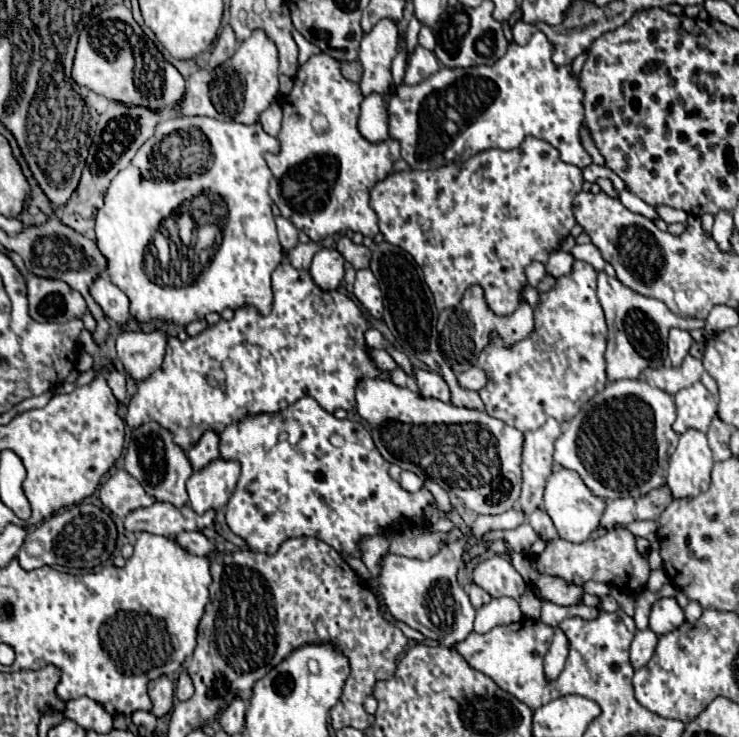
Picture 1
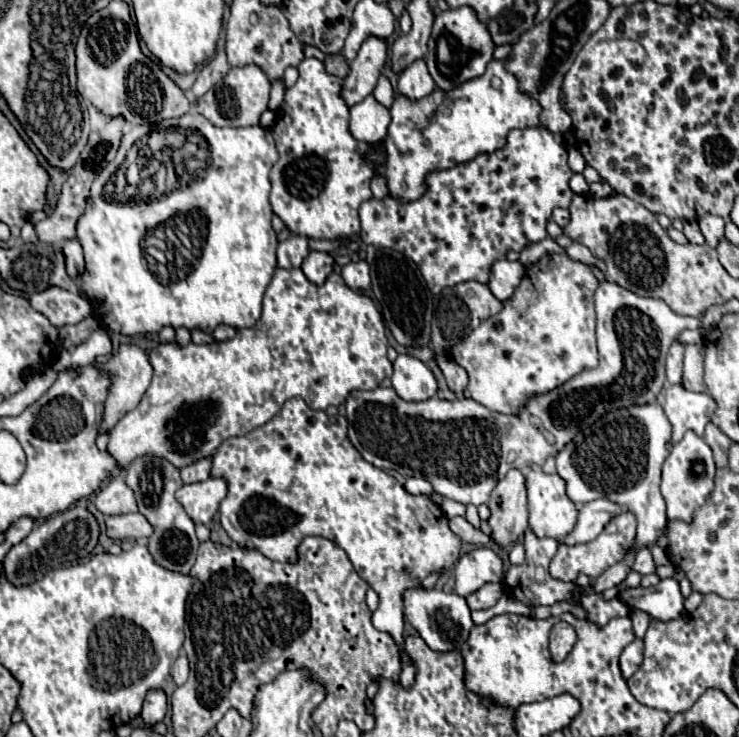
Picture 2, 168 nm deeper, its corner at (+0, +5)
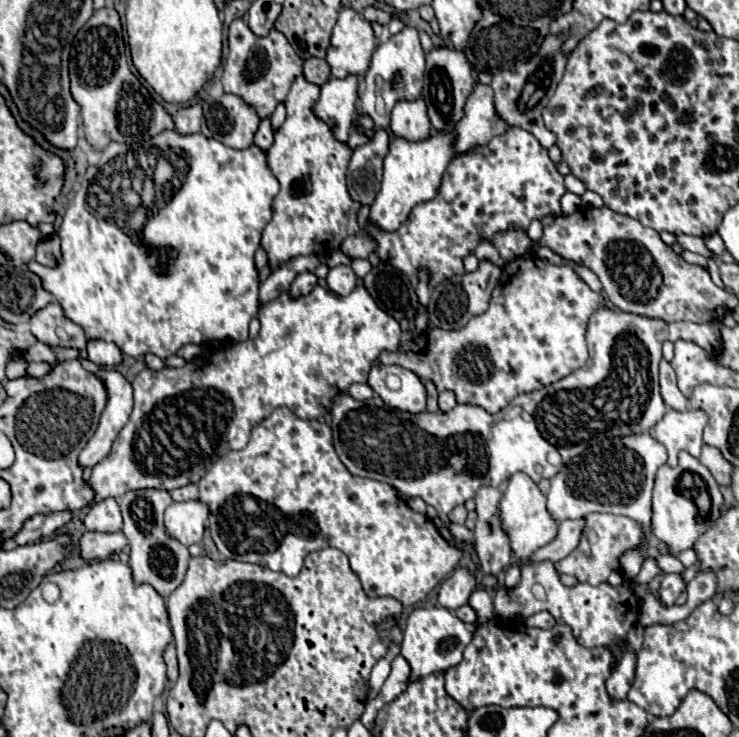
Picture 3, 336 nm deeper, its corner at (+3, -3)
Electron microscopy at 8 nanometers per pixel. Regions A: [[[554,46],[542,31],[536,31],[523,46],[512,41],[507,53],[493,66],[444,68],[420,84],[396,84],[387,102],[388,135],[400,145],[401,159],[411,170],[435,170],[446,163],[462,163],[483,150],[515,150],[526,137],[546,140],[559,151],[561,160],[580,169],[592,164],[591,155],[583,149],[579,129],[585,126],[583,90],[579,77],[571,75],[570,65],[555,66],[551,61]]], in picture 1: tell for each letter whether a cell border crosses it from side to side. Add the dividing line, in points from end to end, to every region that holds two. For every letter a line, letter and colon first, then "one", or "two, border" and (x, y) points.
A: one

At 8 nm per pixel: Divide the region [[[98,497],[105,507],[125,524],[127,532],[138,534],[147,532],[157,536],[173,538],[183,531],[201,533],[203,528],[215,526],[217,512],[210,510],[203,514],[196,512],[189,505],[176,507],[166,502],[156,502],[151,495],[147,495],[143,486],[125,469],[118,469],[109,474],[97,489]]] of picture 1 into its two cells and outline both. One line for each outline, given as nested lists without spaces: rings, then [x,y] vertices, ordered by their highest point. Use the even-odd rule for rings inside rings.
[[[125,469],[109,474],[97,493],[105,507],[121,520],[133,510],[150,507],[156,502]]]
[[[154,502],[153,505],[147,508],[138,508],[133,510],[130,514],[122,519],[124,528],[127,532],[138,534],[140,532],[147,532],[157,536],[165,536],[173,538],[183,531],[194,531],[201,533],[203,528],[215,526],[217,512],[210,510],[203,514],[196,514],[196,512],[189,507],[189,505],[176,507],[173,504],[166,502]]]

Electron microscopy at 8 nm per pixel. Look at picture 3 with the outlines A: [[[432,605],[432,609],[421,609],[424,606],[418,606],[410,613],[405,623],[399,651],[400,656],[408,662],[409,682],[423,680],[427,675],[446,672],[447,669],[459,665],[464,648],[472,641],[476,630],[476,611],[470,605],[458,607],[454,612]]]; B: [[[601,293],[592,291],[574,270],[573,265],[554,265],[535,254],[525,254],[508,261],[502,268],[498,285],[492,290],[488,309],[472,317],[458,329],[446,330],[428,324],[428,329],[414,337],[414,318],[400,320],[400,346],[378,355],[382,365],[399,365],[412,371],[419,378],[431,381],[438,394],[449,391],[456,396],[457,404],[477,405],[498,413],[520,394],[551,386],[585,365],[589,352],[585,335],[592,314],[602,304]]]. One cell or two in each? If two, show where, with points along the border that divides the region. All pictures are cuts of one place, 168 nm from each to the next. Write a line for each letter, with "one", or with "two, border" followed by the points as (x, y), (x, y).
A: two, border (452, 612), (465, 622), (474, 624)
B: one

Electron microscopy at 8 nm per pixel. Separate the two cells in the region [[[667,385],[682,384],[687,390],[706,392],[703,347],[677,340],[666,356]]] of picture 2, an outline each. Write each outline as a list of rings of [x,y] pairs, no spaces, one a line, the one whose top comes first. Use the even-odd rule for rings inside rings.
[[[676,340],[669,347],[666,356],[667,385],[682,384],[682,369],[685,354],[686,343],[680,343]]]
[[[686,344],[686,354],[682,369],[682,385],[687,390],[706,392],[703,347],[695,344]]]

